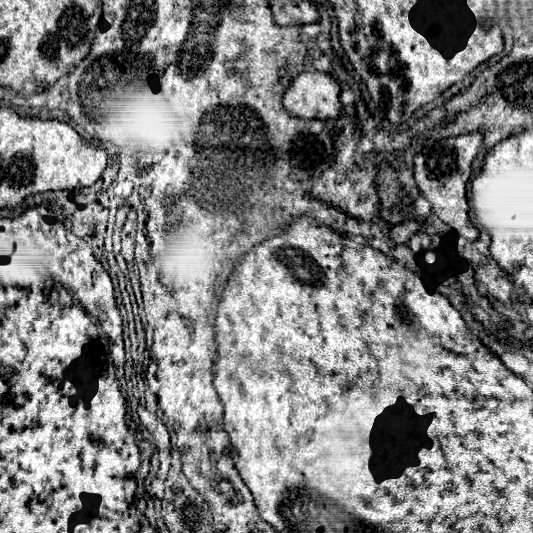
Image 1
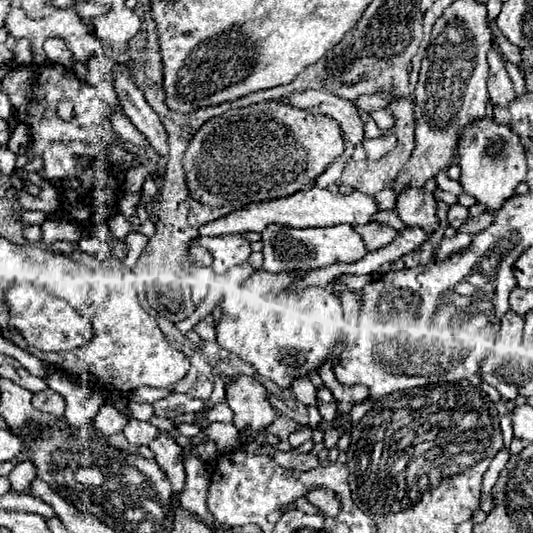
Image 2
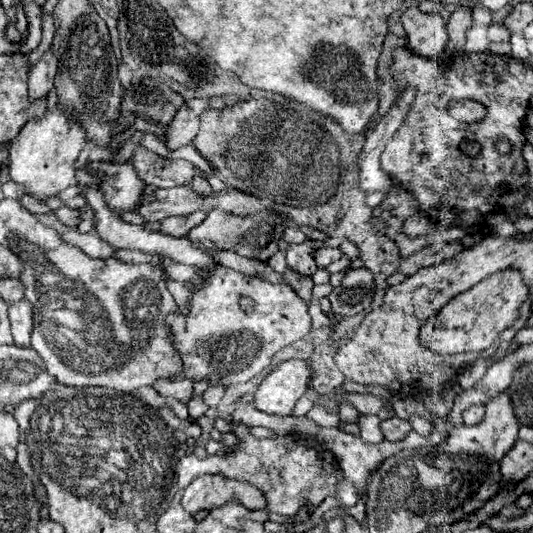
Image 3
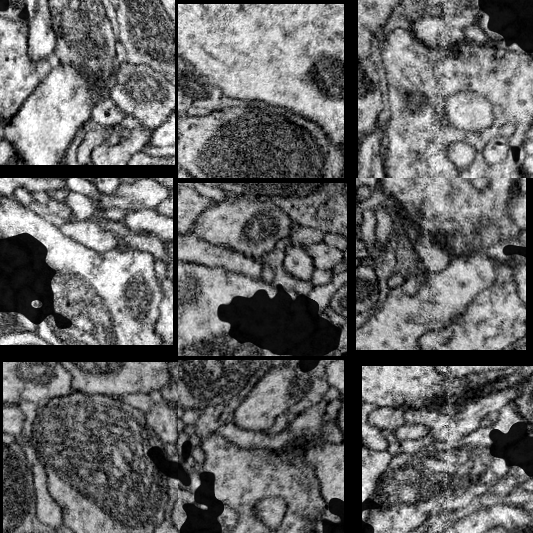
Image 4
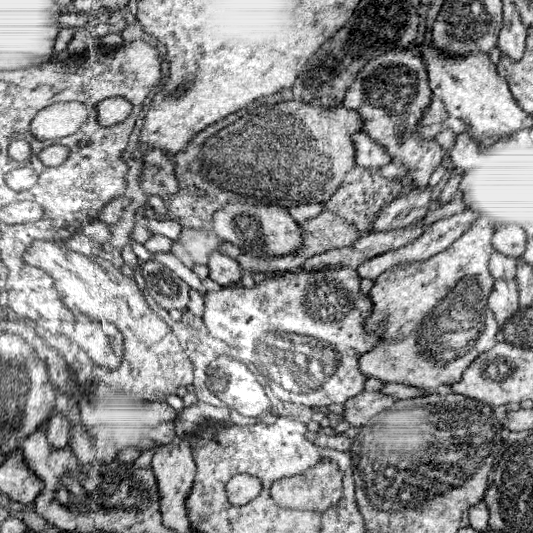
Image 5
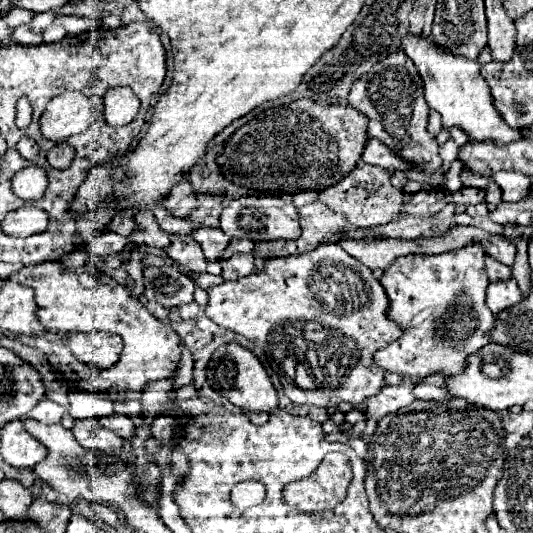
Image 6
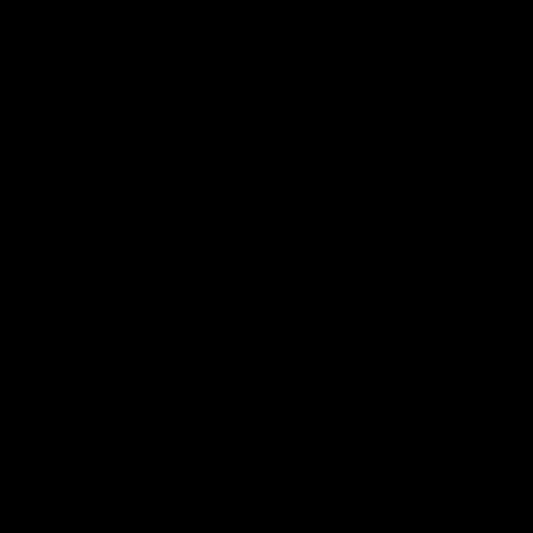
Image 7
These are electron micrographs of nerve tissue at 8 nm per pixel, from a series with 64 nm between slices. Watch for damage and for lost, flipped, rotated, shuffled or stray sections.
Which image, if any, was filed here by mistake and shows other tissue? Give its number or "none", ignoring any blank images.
1

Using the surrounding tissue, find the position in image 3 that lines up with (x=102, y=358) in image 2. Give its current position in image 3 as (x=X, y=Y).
(x=416, y=356)

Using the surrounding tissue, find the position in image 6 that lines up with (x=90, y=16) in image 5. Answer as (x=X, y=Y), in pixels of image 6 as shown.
(x=90, y=0)

